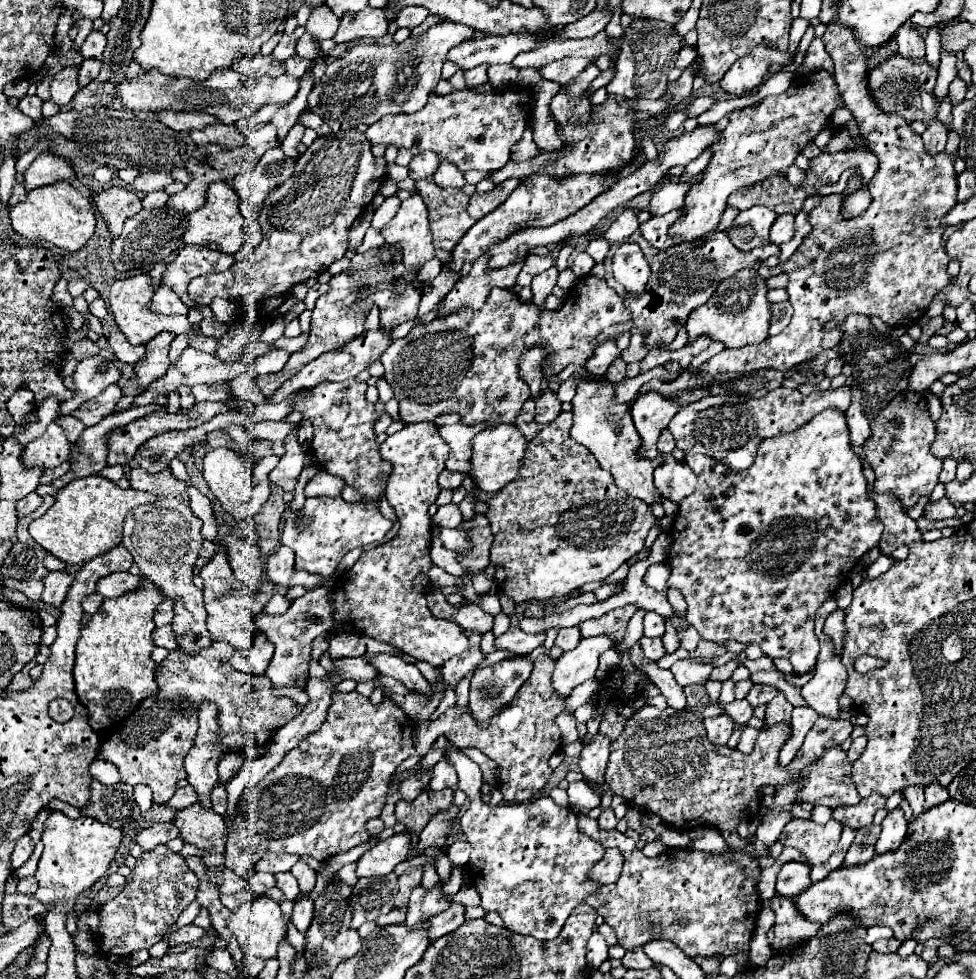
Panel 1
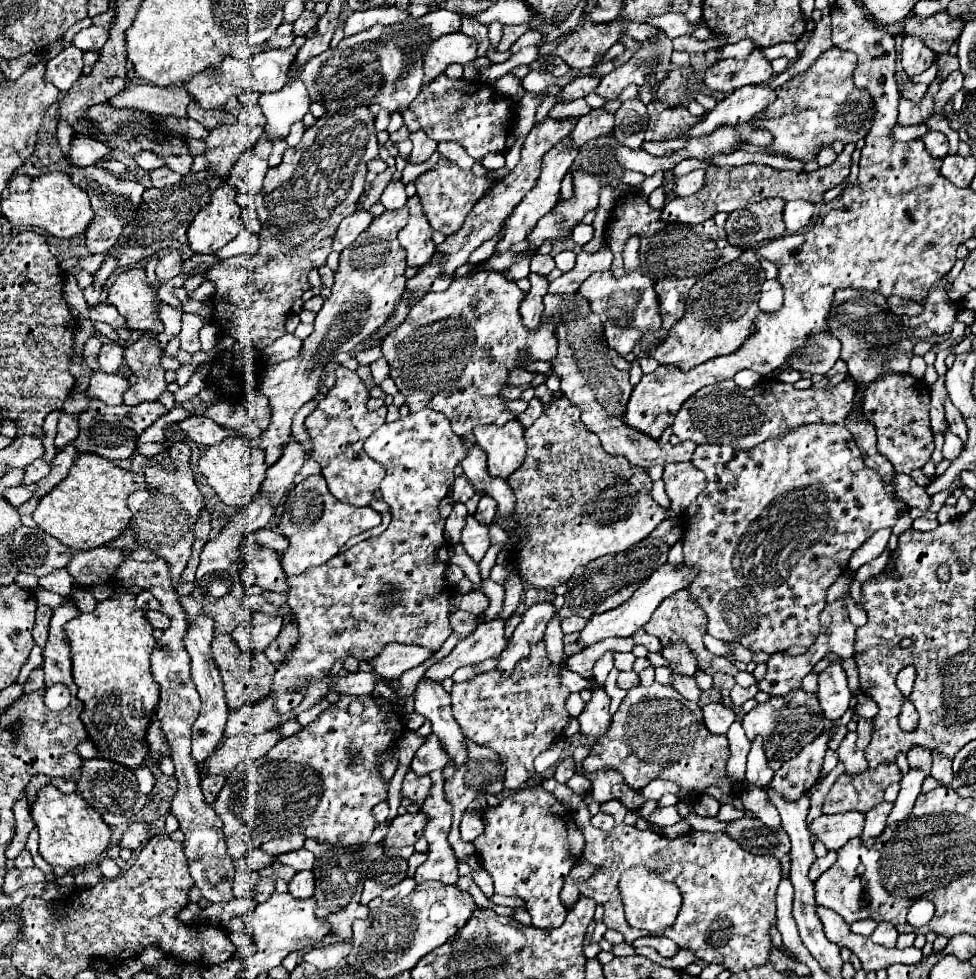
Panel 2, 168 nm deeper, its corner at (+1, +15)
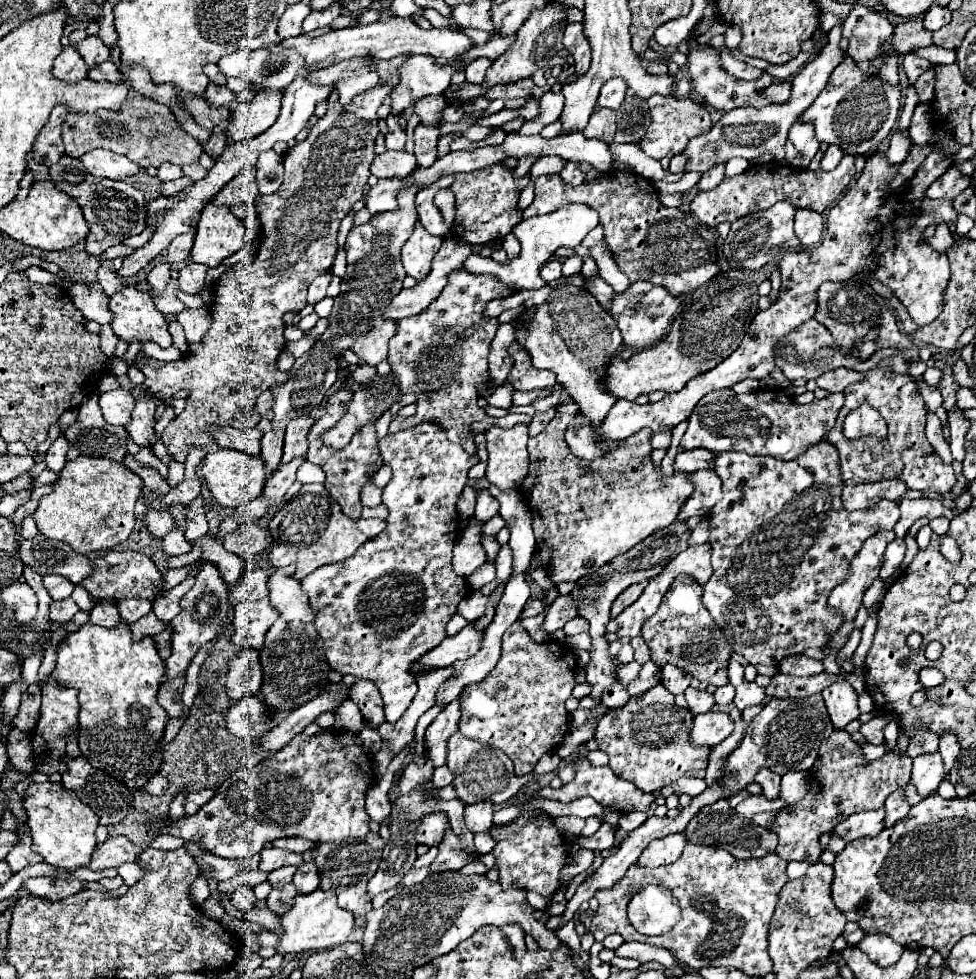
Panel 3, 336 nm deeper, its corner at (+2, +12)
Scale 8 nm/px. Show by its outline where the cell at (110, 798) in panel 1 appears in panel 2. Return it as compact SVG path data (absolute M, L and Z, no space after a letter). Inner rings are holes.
M92 758L92 760L82 760L82 776L76 782L78 788L76 792L92 806L96 808L104 822L108 826L118 826L122 822L128 822L134 814L138 814L146 802L146 796L138 792L138 782L136 774L130 772L128 768L122 768L120 764L102 760L102 758Z

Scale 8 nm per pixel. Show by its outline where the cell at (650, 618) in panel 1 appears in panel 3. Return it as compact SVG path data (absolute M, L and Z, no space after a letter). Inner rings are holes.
M679 575L663 597L659 611L643 623L643 639L651 647L651 661L657 665L673 663L693 673L699 681L707 681L715 687L727 685L727 663L731 657L731 647L725 641L721 629L709 617L709 611L701 603L701 585L689 575Z

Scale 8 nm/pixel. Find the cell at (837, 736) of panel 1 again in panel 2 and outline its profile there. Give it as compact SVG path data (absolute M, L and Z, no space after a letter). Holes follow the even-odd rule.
M826 730L818 740L814 740L814 744L802 748L802 752L794 760L782 764L768 788L782 792L790 800L806 794L808 788L818 780L824 752L828 750L828 740L832 738L832 734L834 730Z

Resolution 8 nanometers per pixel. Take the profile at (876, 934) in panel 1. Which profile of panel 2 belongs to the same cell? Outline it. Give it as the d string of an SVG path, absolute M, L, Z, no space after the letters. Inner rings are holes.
M860 920L860 922L850 924L850 932L860 934L860 936L870 936L874 932L874 928L876 928L876 922L872 922L872 920Z

